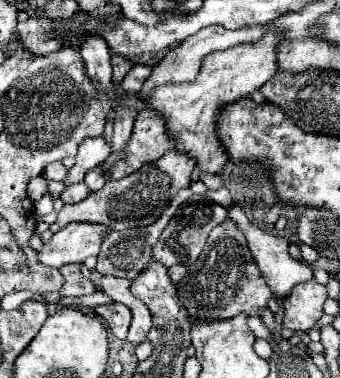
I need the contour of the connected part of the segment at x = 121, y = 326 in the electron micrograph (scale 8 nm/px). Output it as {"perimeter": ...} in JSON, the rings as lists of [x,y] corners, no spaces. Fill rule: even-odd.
{"perimeter":[[[108,304],[108,306],[96,306],[94,312],[98,316],[104,318],[104,322],[108,324],[108,328],[112,330],[112,334],[120,340],[126,340],[126,332],[132,320],[132,312],[124,306],[124,304]]]}

